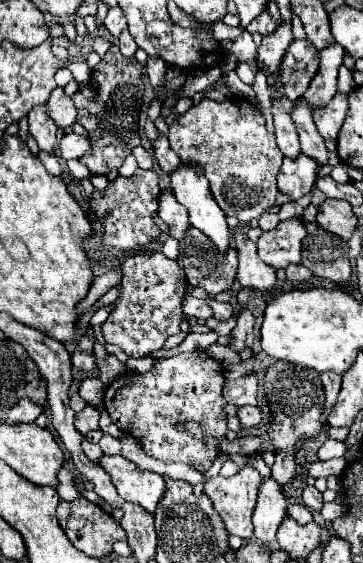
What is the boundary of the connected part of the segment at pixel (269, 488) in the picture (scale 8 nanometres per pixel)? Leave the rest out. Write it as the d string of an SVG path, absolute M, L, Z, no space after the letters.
M270 475L260 481L258 489L258 505L254 509L254 537L262 543L270 543L276 539L278 525L286 517L286 491L280 483L276 483Z

